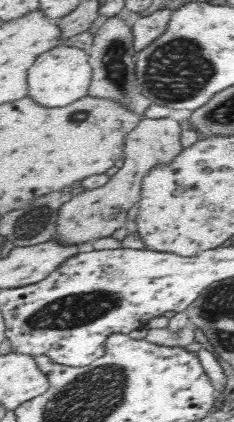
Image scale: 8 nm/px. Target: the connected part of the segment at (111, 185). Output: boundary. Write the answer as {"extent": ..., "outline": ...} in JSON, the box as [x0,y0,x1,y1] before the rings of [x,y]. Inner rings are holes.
{"extent":[55,117,182,246],"outline":[[[170,117],[161,119],[142,118],[141,121],[125,136],[123,141],[124,164],[117,173],[110,177],[108,182],[97,189],[79,191],[71,201],[61,205],[55,240],[59,245],[71,246],[86,242],[112,237],[113,231],[123,228],[128,221],[128,211],[137,205],[141,197],[141,183],[143,177],[159,165],[171,163],[182,151],[180,142],[181,125]]]}

